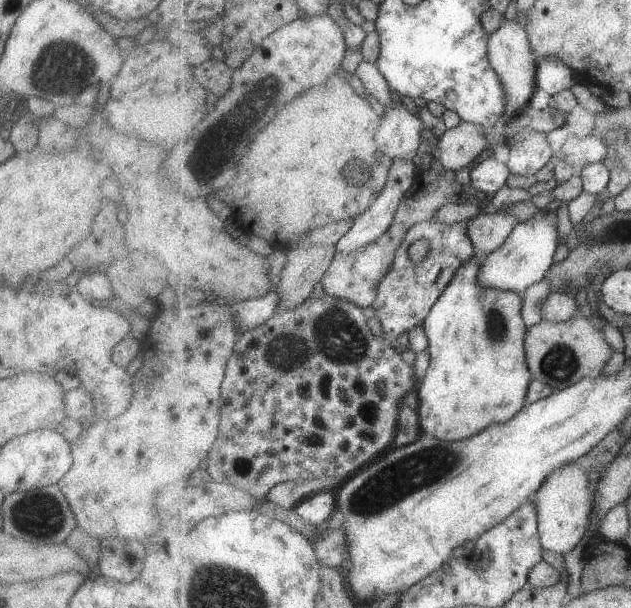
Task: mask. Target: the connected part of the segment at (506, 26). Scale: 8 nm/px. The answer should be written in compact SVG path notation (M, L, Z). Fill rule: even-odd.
M505 20L505 23L489 38L489 61L493 69L497 71L505 93L507 93L507 105L505 114L501 121L511 123L513 119L521 115L524 109L529 106L529 101L533 93L537 90L538 62L535 52L532 49L529 32L526 27L518 23L517 20Z

